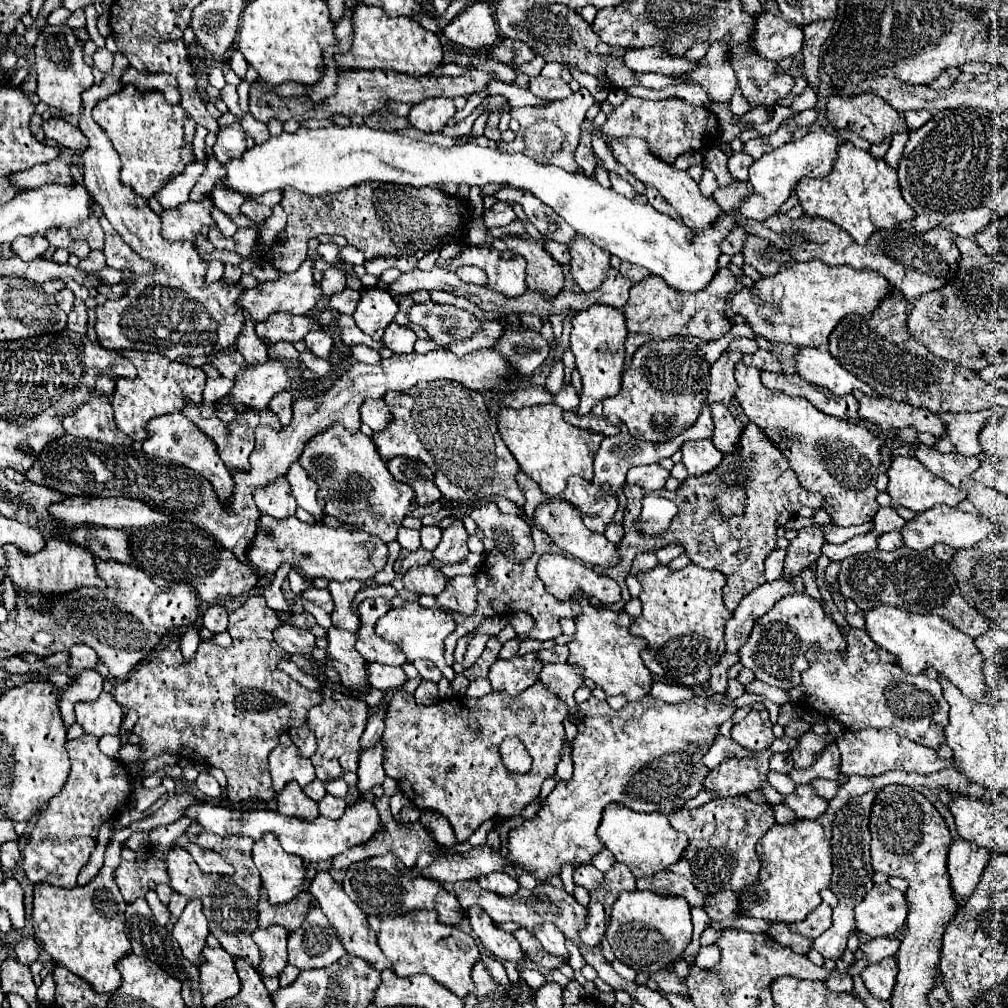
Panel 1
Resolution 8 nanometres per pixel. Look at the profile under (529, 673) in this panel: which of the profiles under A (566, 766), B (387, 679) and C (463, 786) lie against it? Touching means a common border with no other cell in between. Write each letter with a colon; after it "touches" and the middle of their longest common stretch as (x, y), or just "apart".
A: apart
B: apart
C: touches (518, 693)

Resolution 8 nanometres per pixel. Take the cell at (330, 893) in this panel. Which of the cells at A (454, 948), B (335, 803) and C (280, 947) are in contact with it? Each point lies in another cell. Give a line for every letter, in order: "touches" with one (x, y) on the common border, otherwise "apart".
A: touches (383, 952)
B: apart
C: apart

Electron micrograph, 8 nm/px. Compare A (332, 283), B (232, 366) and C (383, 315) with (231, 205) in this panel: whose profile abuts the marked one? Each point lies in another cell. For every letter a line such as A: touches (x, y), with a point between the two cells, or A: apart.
A: apart
B: apart
C: apart

